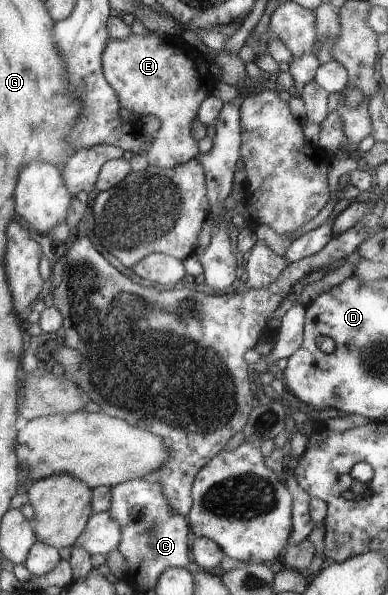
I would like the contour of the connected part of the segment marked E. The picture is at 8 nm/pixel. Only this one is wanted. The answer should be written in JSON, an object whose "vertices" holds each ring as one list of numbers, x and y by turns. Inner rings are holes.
{"vertices":[[147,30,144,35,129,33,124,39,109,39,101,51,101,62,103,76,116,92,120,107,133,110,139,116,151,114,161,123,157,132,154,132,155,138,145,155,148,164,166,169,193,159,198,151,197,142,189,133,190,122,196,118,201,101,212,92,216,84,215,78,210,74,210,63,206,57,185,42,168,40]]}

